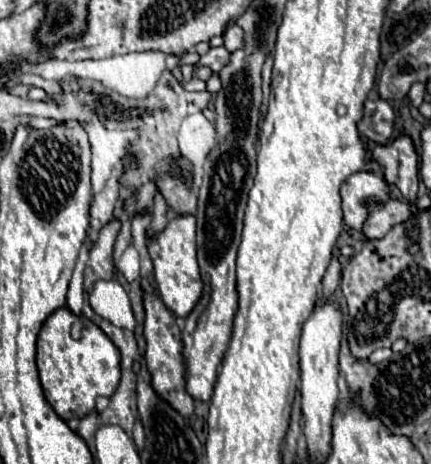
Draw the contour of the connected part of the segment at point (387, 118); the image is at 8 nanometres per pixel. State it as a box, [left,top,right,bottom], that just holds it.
[358,99,394,145]

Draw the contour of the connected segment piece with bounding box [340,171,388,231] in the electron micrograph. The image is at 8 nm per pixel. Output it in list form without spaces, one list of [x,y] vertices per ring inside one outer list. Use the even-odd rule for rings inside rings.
[[[360,171],[350,175],[342,187],[342,209],[344,209],[344,221],[360,231],[362,223],[366,219],[366,209],[362,205],[362,199],[376,199],[386,201],[388,199],[388,185],[380,175],[374,175],[370,171]]]

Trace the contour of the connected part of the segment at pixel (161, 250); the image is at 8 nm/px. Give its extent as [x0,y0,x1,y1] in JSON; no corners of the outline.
[148,215,204,317]

